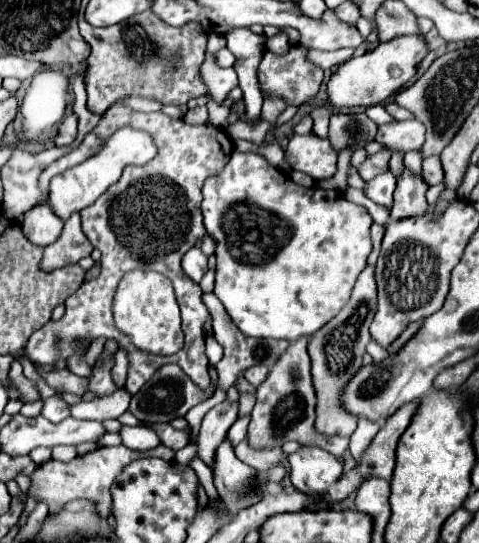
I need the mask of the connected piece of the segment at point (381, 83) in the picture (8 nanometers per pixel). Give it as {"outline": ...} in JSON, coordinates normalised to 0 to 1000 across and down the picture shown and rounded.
{"outline":[[[841,64],[808,79],[791,79],[783,90],[754,105],[733,105],[691,138],[683,153],[683,179],[695,197],[741,197],[741,193],[791,193],[825,175],[871,131],[875,112],[891,101],[891,83],[871,64]]]}

